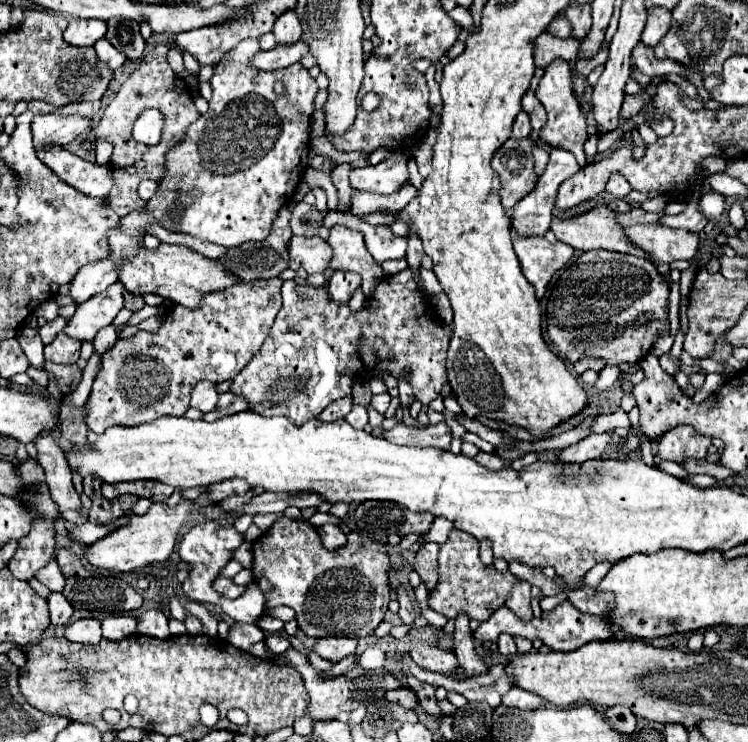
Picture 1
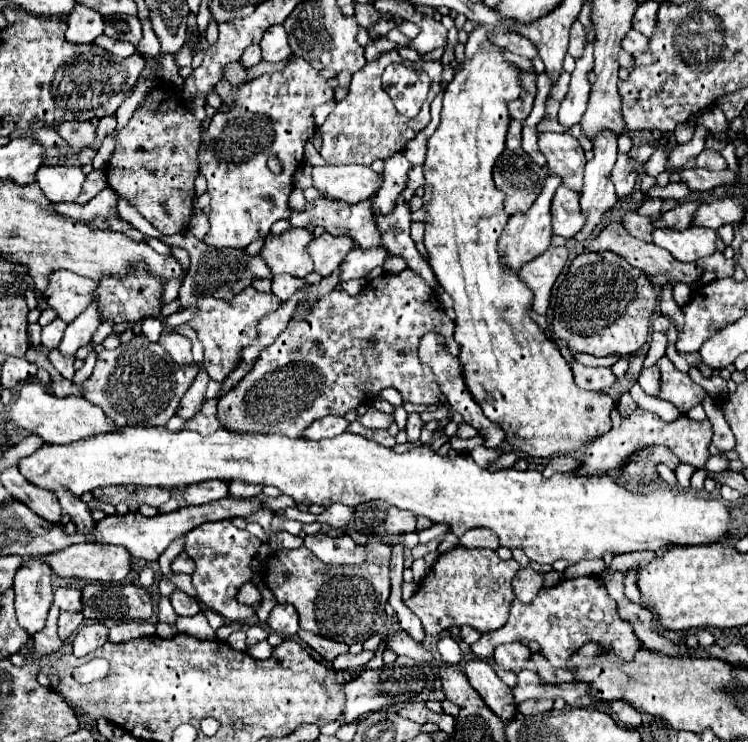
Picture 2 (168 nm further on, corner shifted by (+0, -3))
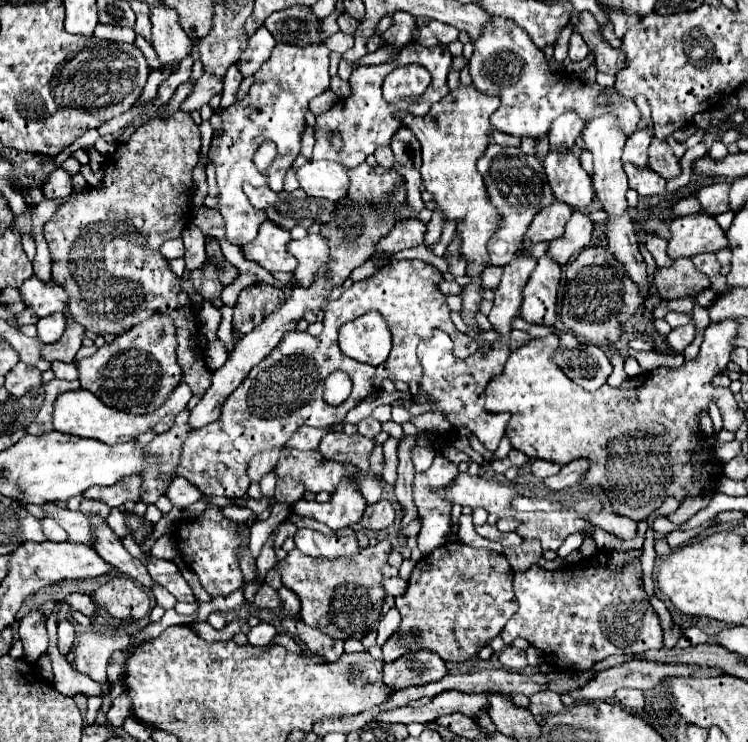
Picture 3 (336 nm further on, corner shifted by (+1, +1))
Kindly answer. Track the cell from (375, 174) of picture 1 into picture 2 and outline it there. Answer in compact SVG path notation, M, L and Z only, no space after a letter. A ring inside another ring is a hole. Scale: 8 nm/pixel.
M323 165L313 167L313 187L333 199L349 205L365 201L381 187L383 179L365 165Z

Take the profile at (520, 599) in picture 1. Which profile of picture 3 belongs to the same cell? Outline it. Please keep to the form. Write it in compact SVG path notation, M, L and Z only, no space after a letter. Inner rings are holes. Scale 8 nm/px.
M524 541L520 547L506 547L504 555L508 557L514 573L526 573L526 569L536 565L542 557L542 547L538 541Z

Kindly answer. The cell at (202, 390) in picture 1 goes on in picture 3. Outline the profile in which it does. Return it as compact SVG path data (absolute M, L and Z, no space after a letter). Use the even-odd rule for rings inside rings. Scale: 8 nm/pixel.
M188 383L178 385L178 389L174 389L174 393L166 399L166 405L162 405L162 409L158 409L158 413L148 413L148 415L132 415L132 413L122 413L116 409L106 407L102 401L98 401L98 397L94 397L90 391L84 389L76 389L76 391L68 391L62 393L56 401L54 401L54 411L52 411L52 425L54 431L66 433L66 435L76 435L76 437L90 437L90 439L100 439L104 443L116 445L116 443L126 443L130 439L136 439L138 435L142 435L144 431L148 431L150 427L158 433L164 433L166 429L172 427L174 417L186 409L188 401L192 397L192 389Z

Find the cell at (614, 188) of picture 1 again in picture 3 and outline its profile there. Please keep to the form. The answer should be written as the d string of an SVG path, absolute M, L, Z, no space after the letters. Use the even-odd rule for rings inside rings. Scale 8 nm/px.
M640 129L634 131L624 145L622 153L622 163L630 161L636 167L648 167L648 147L652 141L652 131L650 129Z

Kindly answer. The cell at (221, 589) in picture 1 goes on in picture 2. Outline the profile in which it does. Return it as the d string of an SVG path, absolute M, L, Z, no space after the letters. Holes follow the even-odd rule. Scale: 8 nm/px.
M247 583L247 585L241 587L237 599L243 605L259 605L261 603L261 593L259 593L259 589L253 583Z

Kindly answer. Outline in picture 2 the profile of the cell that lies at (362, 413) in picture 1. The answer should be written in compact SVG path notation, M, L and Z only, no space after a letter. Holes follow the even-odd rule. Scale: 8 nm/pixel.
M369 407L361 417L359 417L359 423L365 425L365 427L373 427L373 429L389 429L389 425L393 423L393 415L387 415L387 413L381 413L373 407Z

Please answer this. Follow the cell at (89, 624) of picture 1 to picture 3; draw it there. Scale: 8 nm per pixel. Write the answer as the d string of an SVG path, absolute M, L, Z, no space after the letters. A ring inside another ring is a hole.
M86 631L74 647L74 667L98 683L106 683L106 667L116 649L126 649L126 635Z

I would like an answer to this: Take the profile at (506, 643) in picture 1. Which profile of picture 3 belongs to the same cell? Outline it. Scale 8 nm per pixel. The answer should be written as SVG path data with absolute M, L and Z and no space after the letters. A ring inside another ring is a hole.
M508 645L508 647L504 647L500 651L498 659L500 659L502 667L508 669L508 671L522 671L522 669L526 669L526 651L524 649L516 649L516 647Z

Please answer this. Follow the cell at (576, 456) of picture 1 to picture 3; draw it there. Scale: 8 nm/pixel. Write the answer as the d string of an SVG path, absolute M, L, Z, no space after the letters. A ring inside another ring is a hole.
M534 459L532 461L532 473L536 479L546 479L550 475L556 475L562 469L562 465L554 463L554 461L546 461L546 459Z

